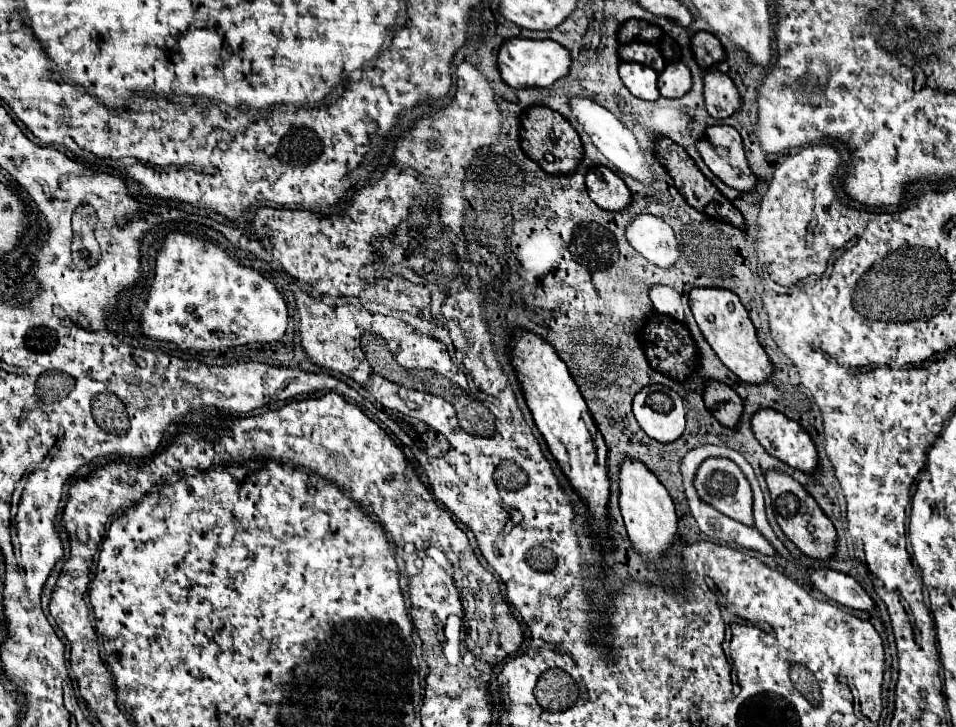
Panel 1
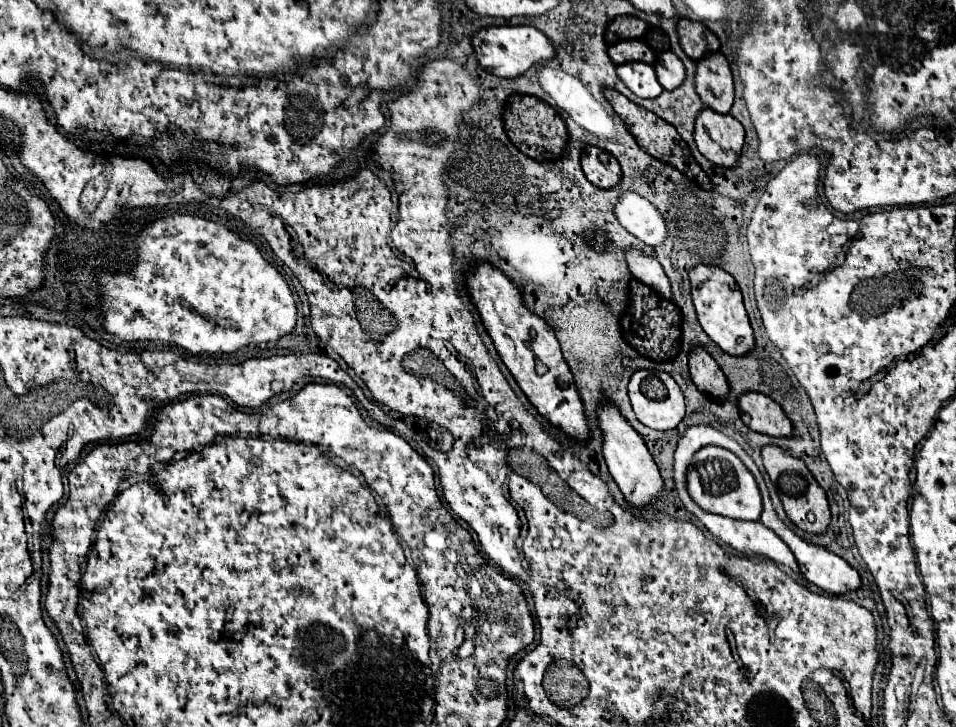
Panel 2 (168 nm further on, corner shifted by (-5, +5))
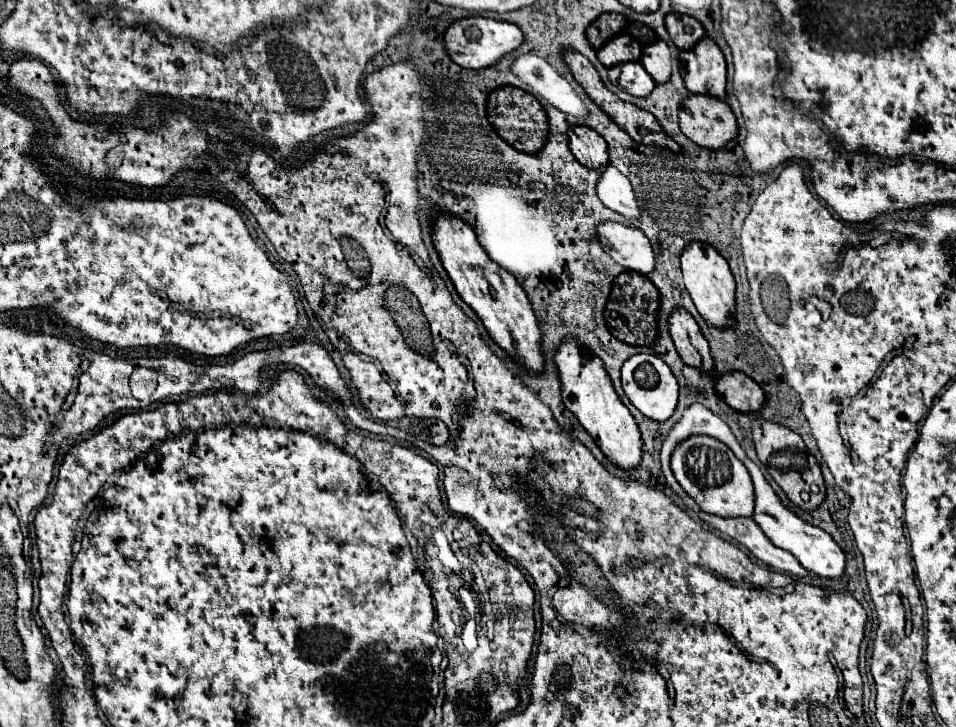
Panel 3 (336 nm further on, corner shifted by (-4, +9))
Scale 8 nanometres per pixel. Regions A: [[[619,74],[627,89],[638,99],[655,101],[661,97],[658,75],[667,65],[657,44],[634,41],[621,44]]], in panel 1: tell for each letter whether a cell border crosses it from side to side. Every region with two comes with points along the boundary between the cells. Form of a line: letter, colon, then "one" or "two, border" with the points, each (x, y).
A: two, border (621, 61), (626, 60), (647, 64), (658, 74)

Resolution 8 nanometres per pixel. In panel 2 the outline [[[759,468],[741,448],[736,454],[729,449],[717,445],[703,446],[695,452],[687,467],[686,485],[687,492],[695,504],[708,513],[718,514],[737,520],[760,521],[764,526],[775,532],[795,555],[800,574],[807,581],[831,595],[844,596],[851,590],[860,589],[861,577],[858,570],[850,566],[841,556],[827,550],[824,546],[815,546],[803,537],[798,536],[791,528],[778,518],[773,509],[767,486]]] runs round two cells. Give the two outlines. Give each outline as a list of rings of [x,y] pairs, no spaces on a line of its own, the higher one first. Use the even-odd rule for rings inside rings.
[[[708,445],[697,450],[687,467],[686,485],[691,499],[708,513],[746,521],[758,521],[762,514],[762,497],[756,478],[729,449]]]
[[[741,448],[741,452],[736,454],[740,457],[741,462],[746,464],[747,469],[750,469],[753,477],[756,478],[756,482],[762,497],[762,514],[759,518],[759,521],[767,528],[770,528],[772,532],[775,532],[787,546],[789,546],[791,552],[795,555],[797,560],[800,574],[802,574],[807,581],[811,582],[815,586],[818,586],[821,590],[830,593],[831,595],[844,596],[851,590],[855,591],[860,589],[861,586],[861,577],[859,576],[858,570],[850,566],[849,563],[845,561],[841,556],[834,554],[831,550],[827,550],[824,546],[815,546],[812,542],[808,540],[803,540],[803,537],[798,536],[791,528],[788,528],[787,525],[778,518],[776,511],[773,509],[773,504],[771,504],[771,499],[769,498],[769,493],[767,486],[763,479],[763,475],[759,468],[753,462],[753,459],[749,457],[749,454]]]

